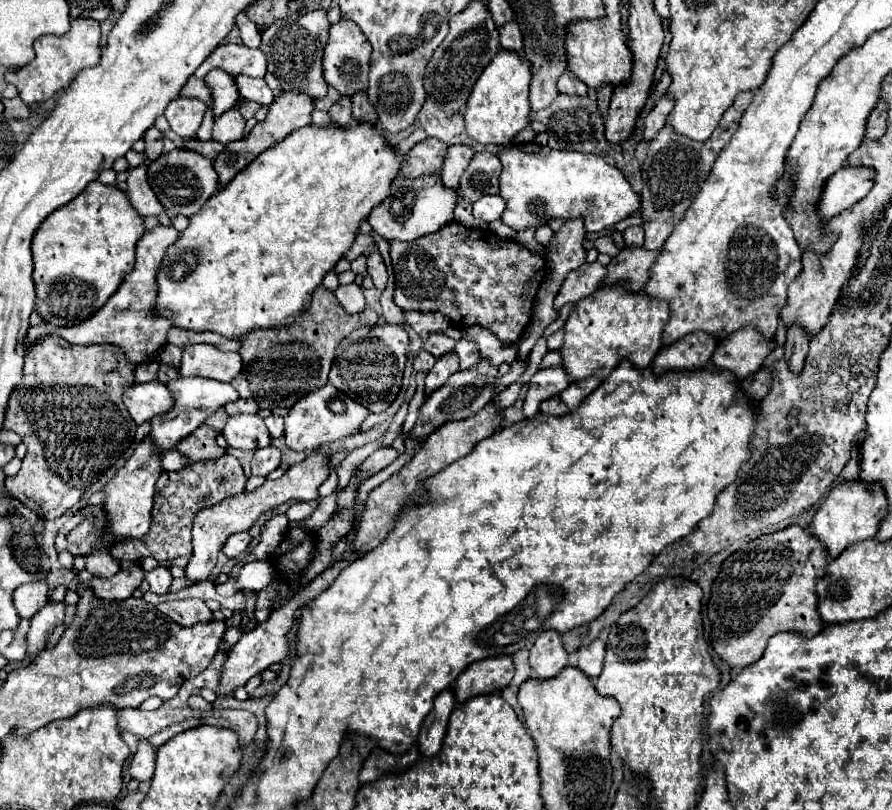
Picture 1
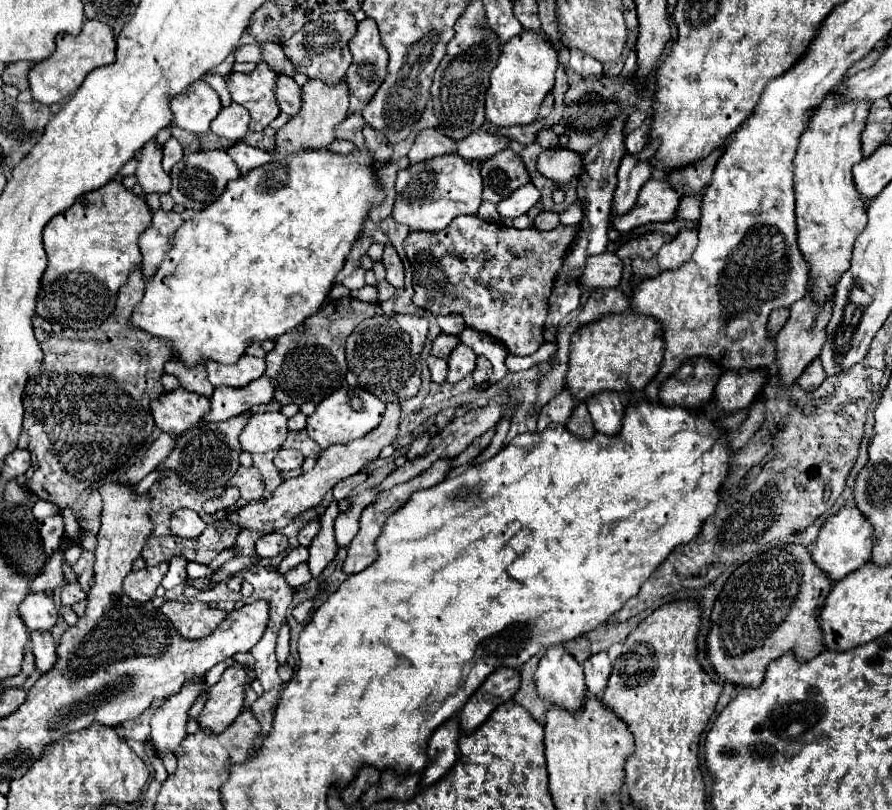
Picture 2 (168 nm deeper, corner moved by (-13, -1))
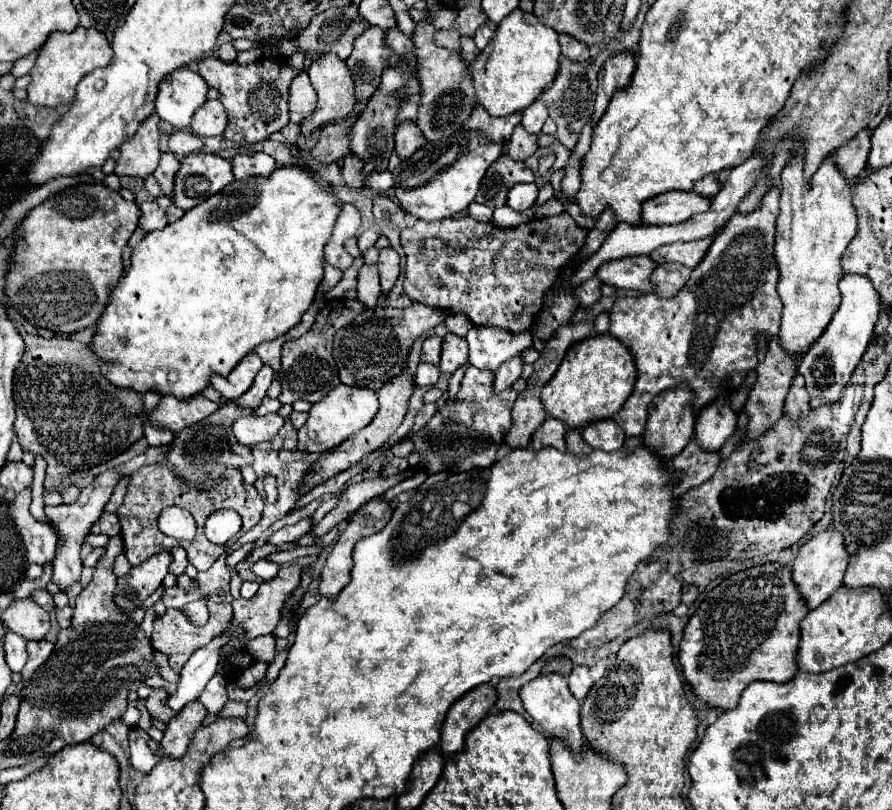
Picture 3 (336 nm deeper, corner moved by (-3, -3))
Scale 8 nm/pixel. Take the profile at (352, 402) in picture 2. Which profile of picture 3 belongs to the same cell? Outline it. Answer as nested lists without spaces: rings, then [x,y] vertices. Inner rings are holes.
[[[337,385],[321,401],[313,403],[305,425],[299,429],[299,451],[315,455],[315,453],[323,453],[323,451],[339,445],[341,441],[349,439],[351,435],[355,435],[357,431],[367,427],[367,423],[371,423],[371,419],[375,417],[377,409],[379,409],[379,403],[377,403],[375,391]]]

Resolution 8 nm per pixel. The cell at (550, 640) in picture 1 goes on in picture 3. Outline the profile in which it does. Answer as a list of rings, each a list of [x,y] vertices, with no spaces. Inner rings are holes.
[[[543,673],[543,675],[539,675],[537,679],[525,683],[525,687],[521,687],[519,697],[521,697],[523,707],[527,709],[527,713],[535,721],[539,721],[539,725],[543,727],[547,737],[557,737],[563,743],[567,743],[573,751],[581,751],[581,747],[585,743],[581,727],[579,727],[579,721],[581,721],[579,719],[579,709],[581,709],[581,705],[571,695],[567,679],[563,675],[559,675],[559,673]]]

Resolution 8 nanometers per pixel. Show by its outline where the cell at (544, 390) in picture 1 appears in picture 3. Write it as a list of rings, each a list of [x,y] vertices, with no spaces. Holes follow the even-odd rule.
[[[547,417],[539,425],[535,435],[531,437],[531,447],[535,451],[539,451],[539,449],[543,449],[547,445],[553,445],[559,451],[565,451],[565,425],[555,417]]]

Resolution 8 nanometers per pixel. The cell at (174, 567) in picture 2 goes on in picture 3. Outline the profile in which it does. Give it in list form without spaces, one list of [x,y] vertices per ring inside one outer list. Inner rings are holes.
[[[177,545],[171,549],[171,555],[173,555],[173,561],[171,561],[171,567],[169,567],[169,573],[173,575],[181,575],[185,573],[185,567],[187,567],[187,553]]]

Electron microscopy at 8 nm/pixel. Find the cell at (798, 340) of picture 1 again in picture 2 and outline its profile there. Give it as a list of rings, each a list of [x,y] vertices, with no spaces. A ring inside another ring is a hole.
[[[811,361],[797,383],[799,383],[799,387],[803,391],[809,393],[809,391],[815,391],[823,381],[825,381],[825,371],[821,369],[821,363],[819,361]]]

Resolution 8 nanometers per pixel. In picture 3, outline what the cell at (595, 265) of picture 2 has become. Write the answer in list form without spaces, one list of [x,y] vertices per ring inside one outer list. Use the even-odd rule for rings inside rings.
[[[647,255],[639,257],[627,257],[627,259],[615,259],[611,263],[603,263],[595,277],[613,287],[625,287],[625,289],[639,289],[639,291],[653,291],[653,283],[649,279],[655,263]]]

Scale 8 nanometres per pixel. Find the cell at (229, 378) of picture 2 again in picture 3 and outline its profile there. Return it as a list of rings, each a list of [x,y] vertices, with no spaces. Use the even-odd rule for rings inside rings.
[[[251,353],[251,355],[245,355],[229,375],[225,377],[211,375],[209,383],[221,393],[223,399],[235,399],[253,385],[253,379],[261,367],[263,367],[261,359],[255,353]]]

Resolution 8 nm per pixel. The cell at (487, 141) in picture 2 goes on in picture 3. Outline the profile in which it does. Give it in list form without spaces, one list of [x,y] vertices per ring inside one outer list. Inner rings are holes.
[[[477,107],[473,109],[471,119],[465,123],[465,129],[479,131],[479,135],[495,143],[507,143],[515,125],[519,123],[521,123],[521,113],[513,113],[507,117],[491,117],[483,107]]]

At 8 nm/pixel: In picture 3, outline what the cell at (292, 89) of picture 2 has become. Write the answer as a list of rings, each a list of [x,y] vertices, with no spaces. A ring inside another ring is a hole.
[[[301,71],[293,81],[291,81],[291,95],[287,97],[289,103],[289,115],[293,123],[301,123],[307,115],[315,111],[317,95],[315,89],[309,83],[309,77],[305,71]]]

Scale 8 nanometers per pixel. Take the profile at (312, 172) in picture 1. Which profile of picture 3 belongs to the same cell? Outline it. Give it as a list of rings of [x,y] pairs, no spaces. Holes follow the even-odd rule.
[[[297,165],[289,167],[277,167],[271,175],[253,175],[251,179],[239,179],[223,187],[219,195],[213,195],[211,199],[203,201],[201,205],[193,207],[187,211],[179,221],[169,223],[161,231],[147,233],[143,241],[137,245],[135,253],[131,255],[131,269],[127,275],[123,275],[117,285],[111,291],[111,299],[97,321],[97,333],[93,337],[93,351],[99,355],[105,365],[101,367],[101,373],[117,387],[131,387],[139,393],[145,393],[149,389],[157,389],[161,395],[175,395],[179,399],[187,399],[191,395],[201,393],[205,385],[209,385],[209,375],[211,373],[221,373],[227,375],[247,353],[251,353],[257,345],[263,341],[273,341],[281,335],[285,335],[289,329],[293,329],[303,313],[309,309],[313,303],[315,291],[323,279],[323,249],[333,233],[335,221],[341,213],[341,201],[335,193],[333,187],[321,187],[315,183],[315,173]]]

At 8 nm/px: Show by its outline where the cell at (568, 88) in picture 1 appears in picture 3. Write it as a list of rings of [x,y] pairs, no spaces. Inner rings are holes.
[[[559,35],[559,45],[561,45],[563,57],[569,59],[569,61],[581,63],[581,61],[589,61],[589,59],[591,59],[589,47],[583,47],[583,43],[575,41],[575,39],[569,37],[569,35]]]

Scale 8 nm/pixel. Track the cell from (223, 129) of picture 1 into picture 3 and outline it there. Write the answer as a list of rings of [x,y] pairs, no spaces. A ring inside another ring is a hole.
[[[207,101],[199,111],[195,111],[191,123],[191,131],[201,137],[223,135],[225,127],[227,127],[227,111],[219,101]]]

